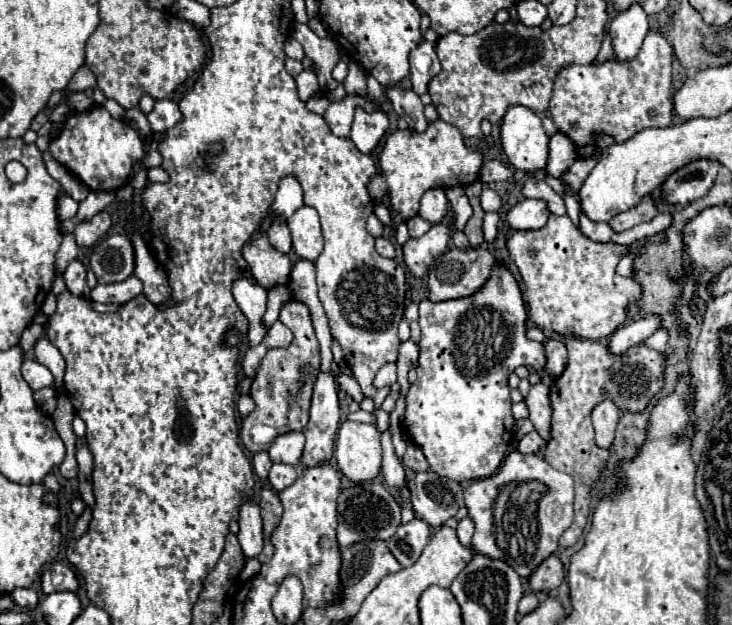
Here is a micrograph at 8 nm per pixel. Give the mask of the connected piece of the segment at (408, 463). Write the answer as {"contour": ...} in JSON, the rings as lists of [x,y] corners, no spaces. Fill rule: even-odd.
{"contour":[[[408,445],[408,449],[406,449],[406,453],[404,453],[404,457],[402,457],[402,465],[406,467],[406,469],[410,469],[410,471],[426,471],[426,469],[430,469],[428,467],[428,463],[426,463],[426,457],[424,457],[424,453],[422,453],[422,449],[420,447],[416,447],[416,445]]]}

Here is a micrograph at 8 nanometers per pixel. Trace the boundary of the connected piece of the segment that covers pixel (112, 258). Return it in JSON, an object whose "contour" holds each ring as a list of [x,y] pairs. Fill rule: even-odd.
{"contour":[[[108,235],[96,243],[90,255],[90,269],[98,283],[118,283],[134,271],[134,251],[126,235]]]}

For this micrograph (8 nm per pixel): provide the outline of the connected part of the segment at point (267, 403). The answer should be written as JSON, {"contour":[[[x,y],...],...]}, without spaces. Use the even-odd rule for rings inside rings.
{"contour":[[[290,301],[280,309],[280,321],[286,327],[290,327],[290,331],[294,333],[294,339],[286,349],[270,349],[262,359],[258,373],[252,381],[250,395],[256,403],[256,409],[248,417],[244,417],[240,431],[243,445],[252,453],[268,450],[277,435],[284,435],[290,431],[302,431],[306,427],[314,375],[318,375],[320,371],[320,345],[314,335],[308,307],[300,301]]]}

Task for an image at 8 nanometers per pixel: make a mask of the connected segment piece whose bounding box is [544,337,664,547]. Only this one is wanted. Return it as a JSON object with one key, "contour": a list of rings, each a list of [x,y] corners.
{"contour":[[[570,337],[566,341],[566,347],[568,347],[568,365],[564,373],[550,385],[552,425],[550,425],[550,441],[544,449],[544,461],[554,469],[566,469],[566,473],[574,479],[576,487],[574,523],[560,537],[560,547],[572,547],[582,535],[590,513],[590,485],[604,467],[604,459],[610,457],[610,451],[600,449],[594,443],[594,429],[590,421],[592,407],[600,403],[604,395],[608,395],[616,399],[616,405],[622,411],[644,411],[648,401],[660,391],[660,375],[664,359],[664,353],[640,345],[630,347],[630,351],[614,357],[608,353],[606,343],[578,337]]]}

